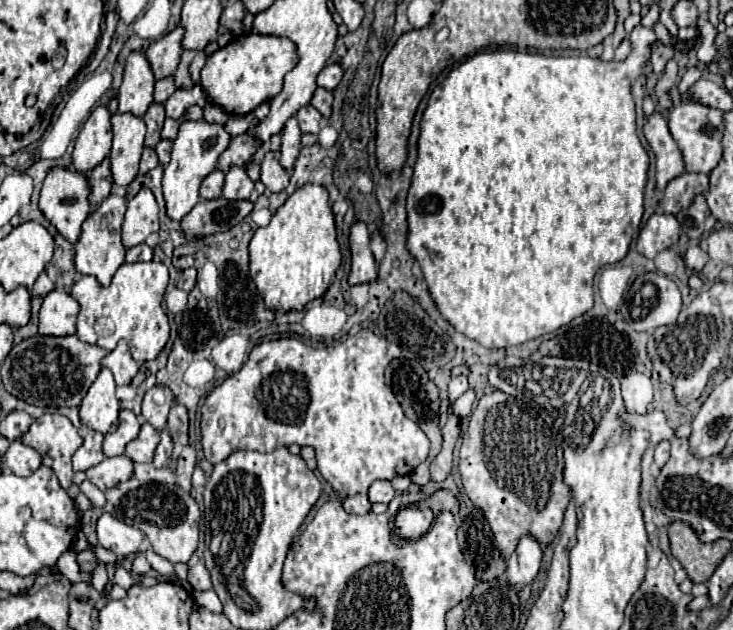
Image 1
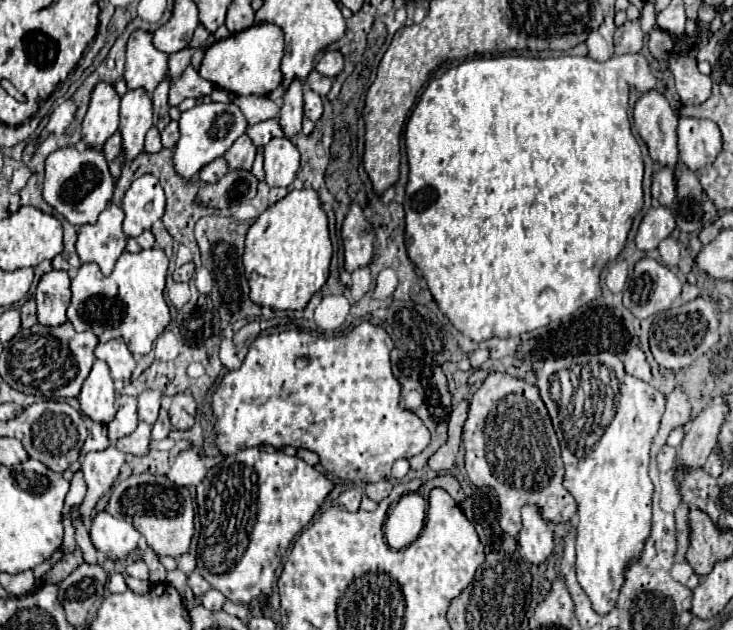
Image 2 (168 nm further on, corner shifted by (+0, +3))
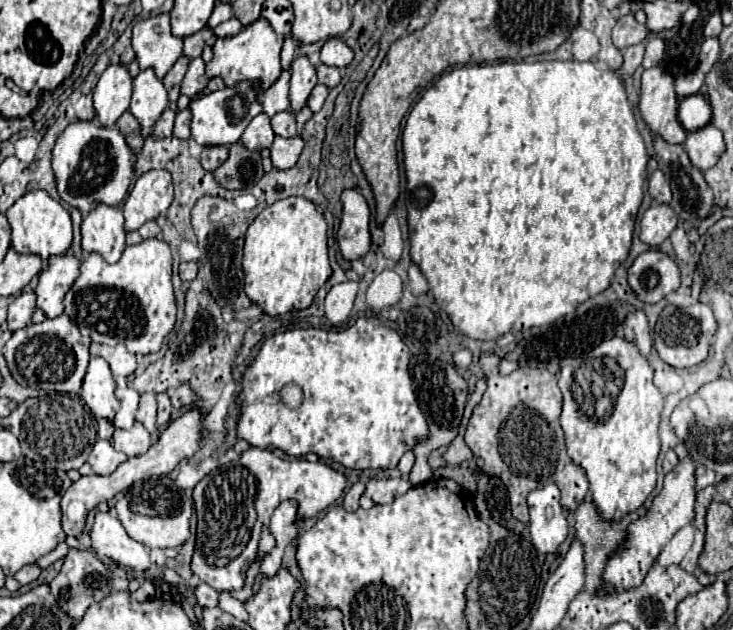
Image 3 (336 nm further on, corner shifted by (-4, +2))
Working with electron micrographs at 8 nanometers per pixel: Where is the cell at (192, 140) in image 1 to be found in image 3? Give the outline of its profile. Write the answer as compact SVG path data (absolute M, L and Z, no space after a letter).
M236 85L226 87L222 91L214 91L208 95L202 95L200 99L190 103L192 121L190 121L190 133L192 139L202 147L218 147L218 145L234 145L240 141L244 129L248 123L262 111L258 109L258 97L260 91L256 91L252 85Z

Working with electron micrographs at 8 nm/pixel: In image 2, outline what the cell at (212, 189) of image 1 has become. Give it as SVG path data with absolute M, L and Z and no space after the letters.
M220 156L218 160L212 160L210 164L206 164L206 168L202 168L202 172L198 172L198 176L200 176L202 182L212 184L212 182L220 180L226 172L228 172L228 164L226 164L226 160Z

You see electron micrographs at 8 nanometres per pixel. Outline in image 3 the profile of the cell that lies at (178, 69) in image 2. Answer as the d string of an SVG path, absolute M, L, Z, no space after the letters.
M204 27L202 31L194 33L194 37L188 37L188 39L184 41L184 57L188 57L188 59L200 57L200 55L202 55L202 49L204 49L204 45L206 45L206 39L208 39L210 35L212 35L212 31Z

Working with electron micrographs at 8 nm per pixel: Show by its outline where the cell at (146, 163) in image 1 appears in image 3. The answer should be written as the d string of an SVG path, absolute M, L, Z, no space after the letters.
M166 109L164 113L162 113L162 117L156 121L156 125L154 125L154 139L164 139L164 137L170 137L172 135L172 125L174 125L174 117L176 117L176 113L174 111L170 111L170 109Z

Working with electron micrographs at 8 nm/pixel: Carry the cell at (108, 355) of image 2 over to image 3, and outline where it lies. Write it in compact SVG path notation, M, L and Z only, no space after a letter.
M94 345L94 355L104 357L112 369L112 375L118 377L128 377L136 371L136 355L128 353L124 345Z

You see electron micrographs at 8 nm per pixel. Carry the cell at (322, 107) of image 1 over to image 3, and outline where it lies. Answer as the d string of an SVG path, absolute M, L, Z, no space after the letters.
M318 65L316 67L316 73L318 73L318 83L326 85L326 87L336 87L340 83L340 69L334 69L334 67L328 67L328 65Z

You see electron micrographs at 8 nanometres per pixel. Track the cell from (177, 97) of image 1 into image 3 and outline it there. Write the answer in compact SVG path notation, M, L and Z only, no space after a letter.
M196 57L196 59L192 59L190 65L188 65L188 71L186 71L186 75L184 75L180 93L182 93L182 95L188 95L188 97L194 97L194 95L198 95L198 93L202 93L202 91L206 89L208 81L210 81L210 79L208 79L206 73L204 73L204 61L202 61L202 57Z

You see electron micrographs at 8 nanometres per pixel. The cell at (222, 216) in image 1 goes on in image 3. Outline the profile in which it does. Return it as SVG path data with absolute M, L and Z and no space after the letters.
M240 143L230 145L230 157L222 169L214 171L216 183L228 191L252 189L262 179L262 157L258 151L246 151Z

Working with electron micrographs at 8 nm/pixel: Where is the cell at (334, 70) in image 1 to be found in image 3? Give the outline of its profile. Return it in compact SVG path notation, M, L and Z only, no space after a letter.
M334 37L334 39L328 39L324 43L324 47L320 51L320 59L328 67L340 67L342 69L342 67L350 65L350 61L354 59L354 53L342 39Z

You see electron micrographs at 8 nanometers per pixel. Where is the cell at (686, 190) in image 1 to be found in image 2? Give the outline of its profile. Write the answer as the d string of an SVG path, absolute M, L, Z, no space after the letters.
M662 166L654 172L652 178L652 196L656 194L658 202L662 206L670 206L674 196L676 196L676 178L674 178L674 170L668 166Z

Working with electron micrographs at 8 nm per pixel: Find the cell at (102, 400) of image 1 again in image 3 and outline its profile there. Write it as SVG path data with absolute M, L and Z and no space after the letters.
M102 357L90 359L80 397L90 407L90 411L94 413L96 419L100 419L100 417L104 417L108 421L114 419L116 411L120 409L120 403L114 397L114 389L116 389L116 383L112 379L112 373L110 373L110 367L106 365L106 361L102 361Z

